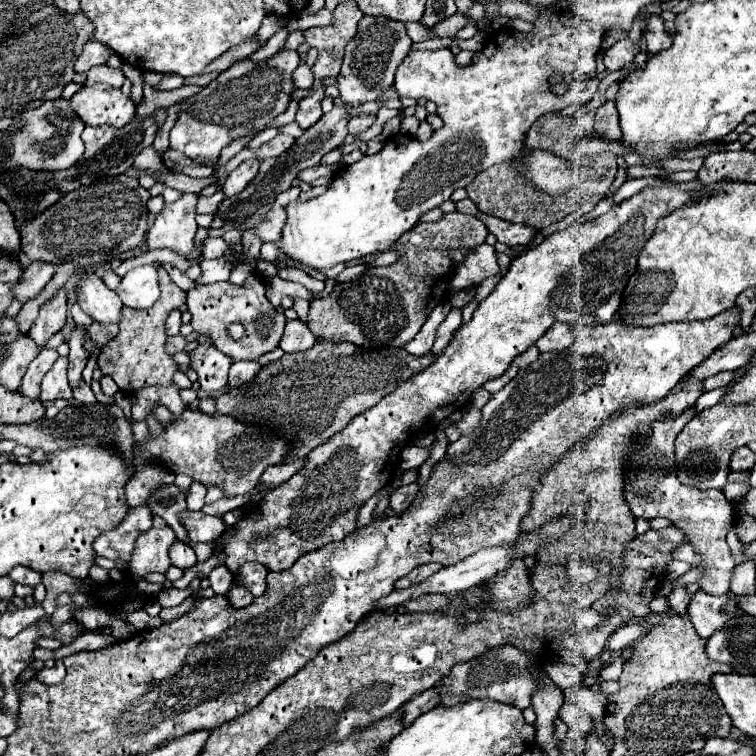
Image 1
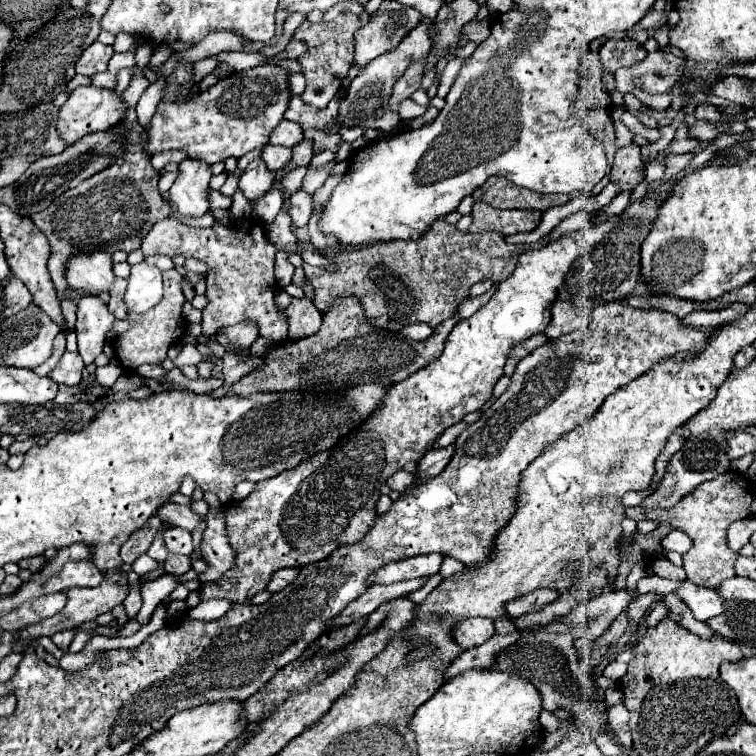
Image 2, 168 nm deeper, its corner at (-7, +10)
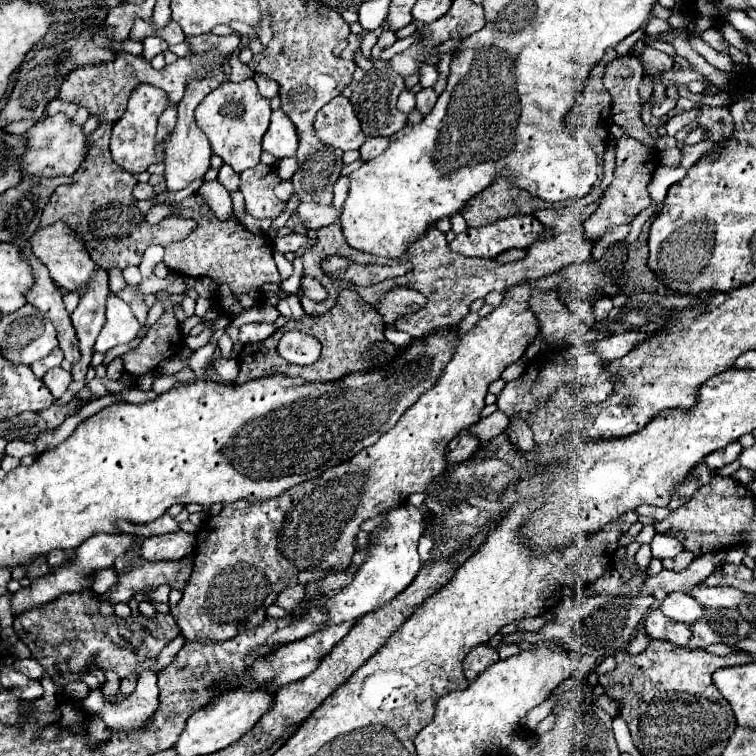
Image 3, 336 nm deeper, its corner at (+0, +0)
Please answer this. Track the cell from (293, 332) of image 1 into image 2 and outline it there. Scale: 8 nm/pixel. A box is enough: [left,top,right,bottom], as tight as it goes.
[286,298,322,340]

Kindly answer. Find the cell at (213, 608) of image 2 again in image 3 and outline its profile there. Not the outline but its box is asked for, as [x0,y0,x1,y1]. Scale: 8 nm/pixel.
[83,636,183,734]

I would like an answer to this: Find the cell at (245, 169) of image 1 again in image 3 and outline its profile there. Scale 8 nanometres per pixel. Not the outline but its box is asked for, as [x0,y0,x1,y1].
[239,164,287,218]

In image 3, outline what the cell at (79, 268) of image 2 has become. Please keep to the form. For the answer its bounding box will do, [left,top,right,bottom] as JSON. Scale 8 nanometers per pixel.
[29,222,97,292]

